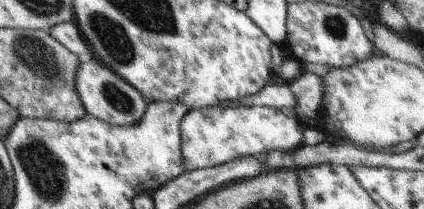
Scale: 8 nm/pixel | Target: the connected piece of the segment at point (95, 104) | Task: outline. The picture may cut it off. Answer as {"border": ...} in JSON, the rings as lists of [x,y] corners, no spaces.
{"border":[[[96,57],[81,59],[80,64],[77,65],[74,81],[78,101],[88,114],[99,120],[109,121],[112,125],[130,125],[136,123],[145,112],[147,104],[142,94]]]}

